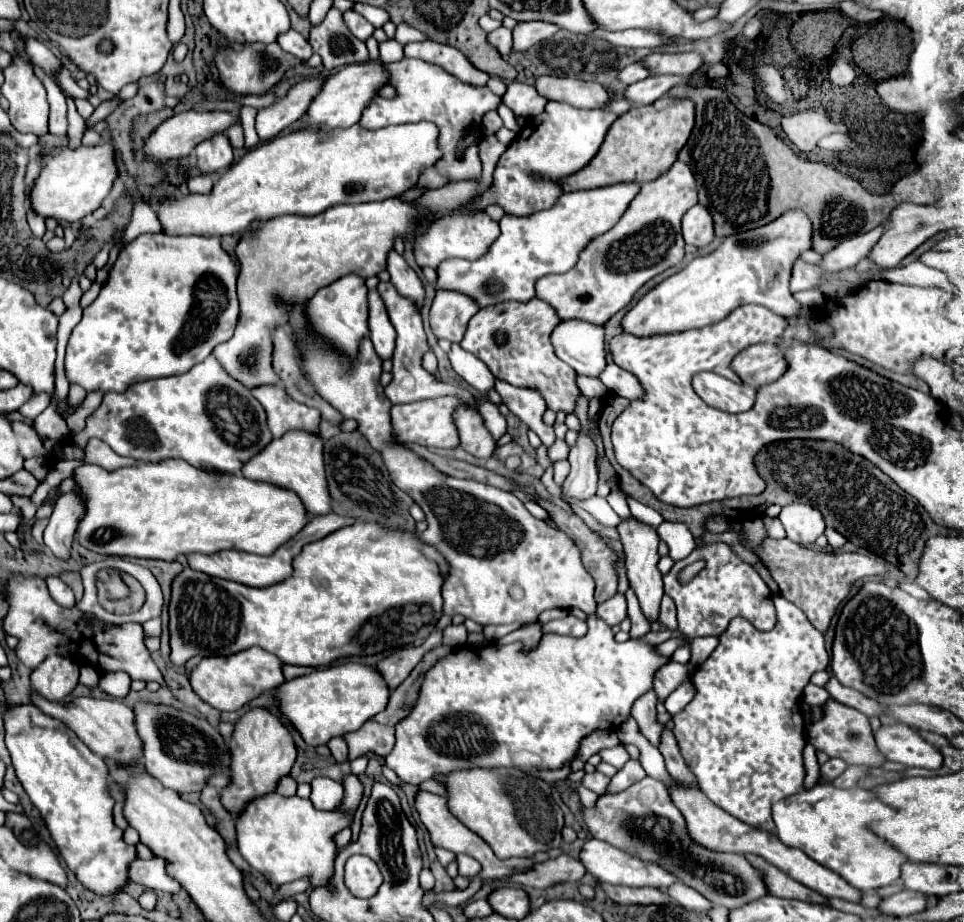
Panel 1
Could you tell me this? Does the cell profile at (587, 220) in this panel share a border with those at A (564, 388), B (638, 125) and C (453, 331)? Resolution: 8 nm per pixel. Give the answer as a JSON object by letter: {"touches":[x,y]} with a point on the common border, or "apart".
{"A":{"touches":[508,299]},"B":{"touches":[604,185]},"C":{"touches":[463,292]}}

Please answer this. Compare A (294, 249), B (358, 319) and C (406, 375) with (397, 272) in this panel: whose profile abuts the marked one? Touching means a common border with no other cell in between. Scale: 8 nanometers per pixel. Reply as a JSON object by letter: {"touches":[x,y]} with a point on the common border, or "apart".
{"A":{"touches":[387,260]},"B":"apart","C":{"touches":[402,296]}}

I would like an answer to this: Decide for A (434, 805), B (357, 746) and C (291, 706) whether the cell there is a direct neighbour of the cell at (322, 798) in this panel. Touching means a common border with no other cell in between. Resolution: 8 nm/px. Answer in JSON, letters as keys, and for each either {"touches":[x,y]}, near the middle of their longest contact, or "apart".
{"A":"apart","B":"apart","C":"apart"}

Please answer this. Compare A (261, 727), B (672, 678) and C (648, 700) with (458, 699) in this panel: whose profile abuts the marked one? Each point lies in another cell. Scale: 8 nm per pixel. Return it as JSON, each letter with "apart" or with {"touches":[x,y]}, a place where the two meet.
{"A":"apart","B":{"touches":[657,671]},"C":{"touches":[637,699]}}

